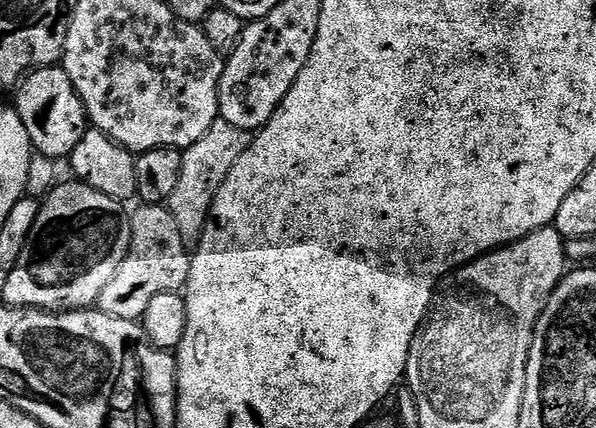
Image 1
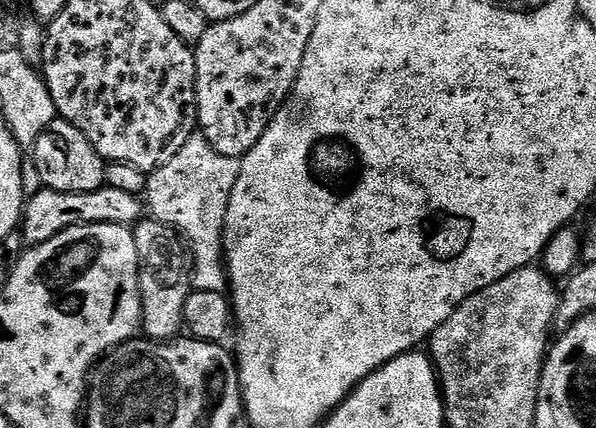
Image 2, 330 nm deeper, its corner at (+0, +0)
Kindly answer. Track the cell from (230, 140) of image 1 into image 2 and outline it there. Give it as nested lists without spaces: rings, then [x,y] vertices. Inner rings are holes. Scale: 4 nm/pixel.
[[[202,134],[194,135],[170,162],[156,168],[148,177],[146,208],[158,222],[175,228],[194,257],[192,286],[195,291],[229,291],[228,269],[224,259],[224,219],[230,194],[238,182],[240,160],[218,154]]]

